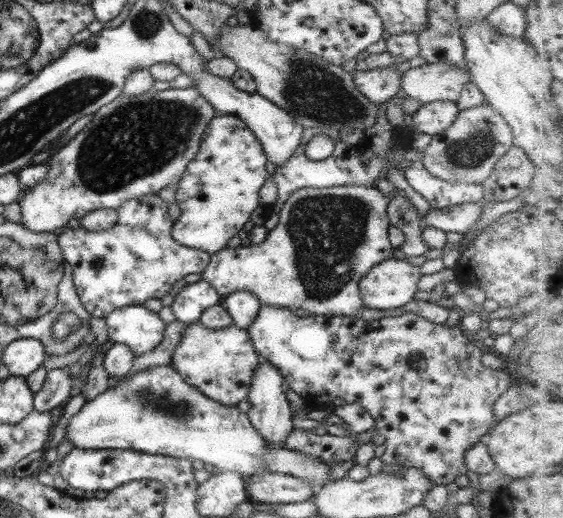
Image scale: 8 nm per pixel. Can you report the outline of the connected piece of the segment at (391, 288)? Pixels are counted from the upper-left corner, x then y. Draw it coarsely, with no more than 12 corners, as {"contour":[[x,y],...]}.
{"contour":[[391,256],[365,272],[358,292],[376,313],[412,300],[418,265]]}

